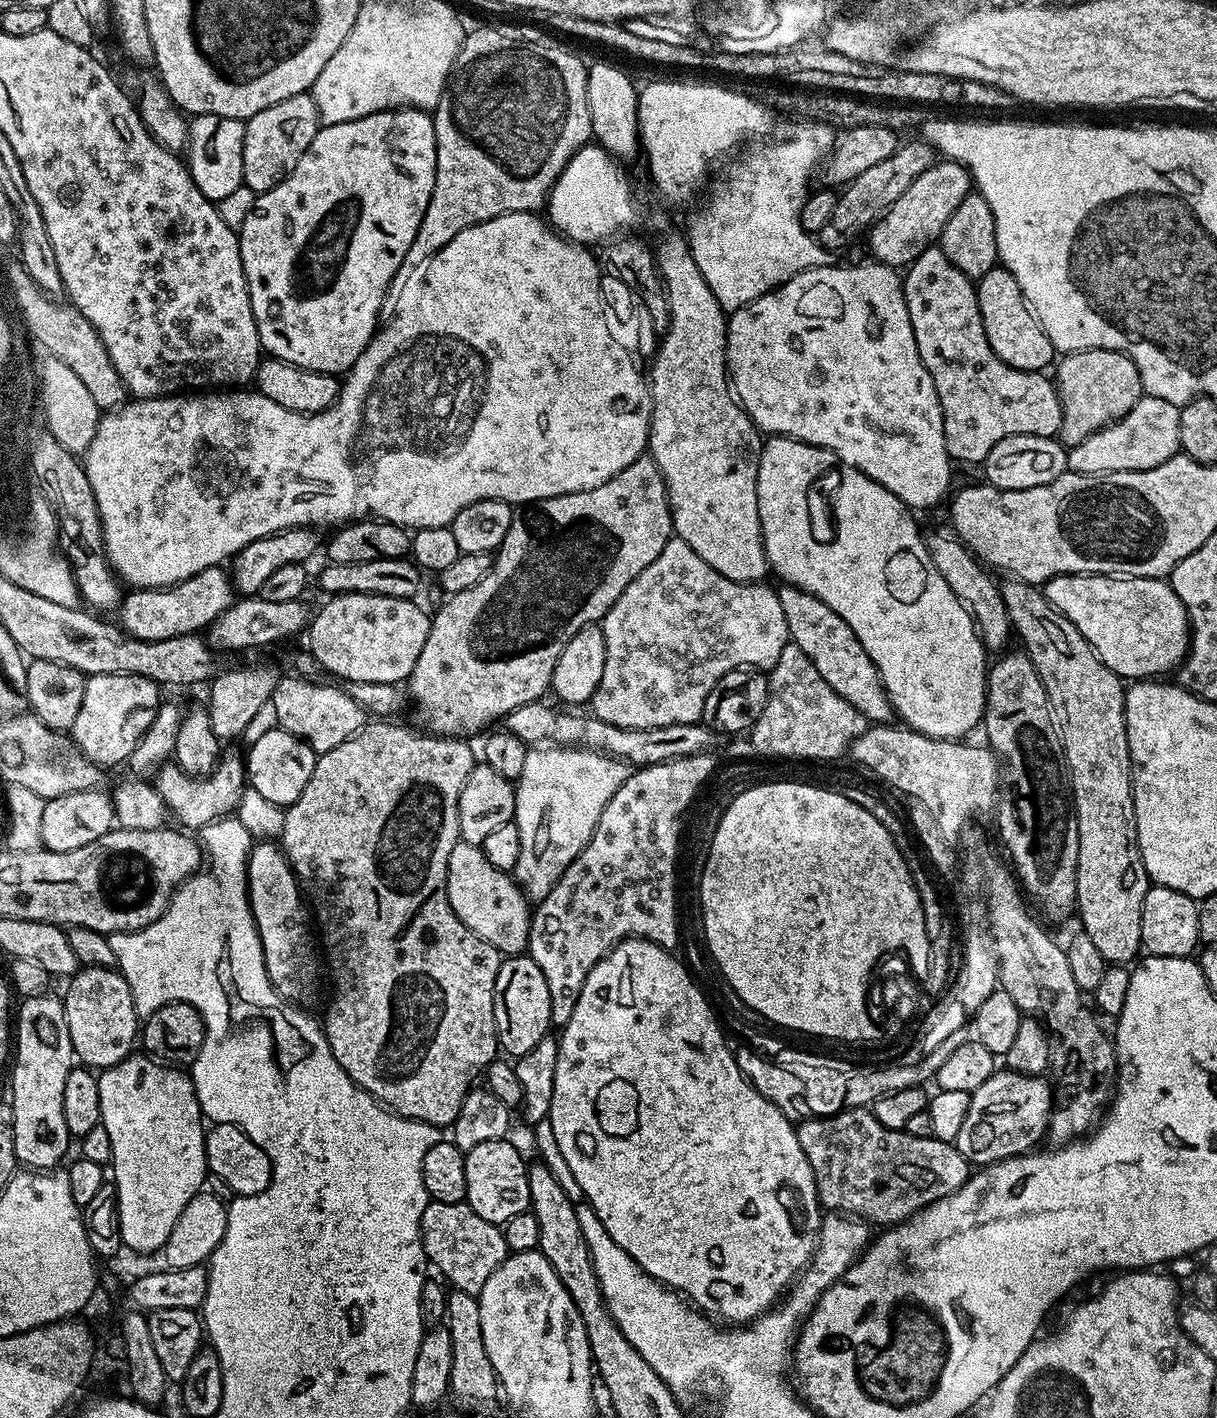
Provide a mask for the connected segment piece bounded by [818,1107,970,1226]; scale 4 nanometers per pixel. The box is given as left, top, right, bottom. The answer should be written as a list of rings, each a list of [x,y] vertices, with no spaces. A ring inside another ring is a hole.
[[[853,1107],[844,1110],[835,1117],[836,1124],[845,1128],[844,1136],[848,1140],[856,1140],[852,1144],[852,1168],[844,1168],[840,1176],[848,1180],[845,1184],[819,1185],[820,1203],[829,1213],[851,1214],[864,1222],[871,1222],[879,1226],[895,1226],[910,1219],[916,1212],[921,1212],[936,1200],[946,1198],[956,1192],[970,1175],[968,1159],[957,1150],[955,1144],[947,1144],[930,1134],[915,1136],[912,1130],[897,1130],[882,1126],[871,1110],[863,1107]]]

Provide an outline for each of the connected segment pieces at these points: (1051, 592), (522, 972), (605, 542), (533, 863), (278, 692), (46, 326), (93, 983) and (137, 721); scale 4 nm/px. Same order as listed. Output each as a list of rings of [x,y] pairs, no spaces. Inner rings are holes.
[[[1103,574],[1055,576],[1043,585],[1042,591],[1062,615],[1078,626],[1082,638],[1094,646],[1098,658],[1125,681],[1163,677],[1163,672],[1179,669],[1188,655],[1188,609],[1167,579]]]
[[[527,954],[501,959],[498,978],[494,982],[494,1026],[496,1042],[501,1049],[515,1058],[526,1054],[526,1050],[538,1046],[542,1038],[549,1035],[553,1027],[550,1014],[550,986],[542,978],[542,970]]]
[[[651,455],[639,456],[634,463],[626,466],[610,482],[598,486],[594,490],[582,490],[574,494],[565,496],[555,496],[545,500],[533,500],[531,504],[517,507],[512,513],[510,530],[506,530],[506,538],[502,538],[499,548],[494,553],[492,569],[478,582],[478,586],[470,586],[470,590],[462,590],[462,594],[454,594],[445,599],[445,604],[437,610],[436,616],[431,617],[432,625],[430,634],[426,634],[426,642],[422,645],[422,654],[418,654],[418,660],[414,662],[412,673],[408,675],[406,681],[406,692],[416,703],[416,720],[421,724],[421,729],[427,730],[433,736],[454,736],[457,738],[467,737],[467,732],[483,733],[491,720],[496,722],[503,721],[504,717],[509,716],[518,706],[526,706],[530,702],[540,700],[543,692],[546,693],[552,687],[552,675],[554,666],[558,666],[558,658],[562,658],[562,650],[566,650],[566,642],[578,634],[588,624],[603,621],[604,615],[618,602],[622,590],[662,554],[662,546],[673,539],[672,531],[672,511],[668,505],[668,491],[664,485],[662,474],[658,466],[653,462]]]
[[[536,746],[526,754],[526,762],[522,765],[522,774],[516,789],[516,814],[514,823],[518,826],[518,834],[522,837],[522,854],[518,854],[518,866],[514,879],[524,891],[529,901],[539,902],[550,894],[550,890],[562,878],[566,866],[582,854],[582,850],[590,842],[594,830],[598,826],[598,818],[602,818],[602,810],[606,810],[606,802],[618,794],[622,782],[630,774],[629,765],[604,752],[591,752],[588,748],[561,748],[559,746]]]
[[[289,674],[289,676],[285,678],[285,680],[284,677],[277,679],[276,689],[272,691],[272,699],[270,701],[270,712],[272,708],[273,714],[276,715],[275,723],[279,725],[279,727],[283,728],[284,731],[290,733],[292,737],[295,738],[297,741],[305,740],[305,742],[313,748],[313,753],[319,754],[322,752],[329,752],[330,750],[334,750],[334,746],[342,746],[342,742],[346,742],[347,740],[349,740],[349,738],[351,738],[352,735],[355,734],[355,732],[360,731],[360,729],[363,728],[366,723],[366,714],[360,709],[360,707],[358,706],[358,702],[354,702],[354,698],[350,698],[348,692],[343,687],[337,686],[335,683],[332,683],[333,685],[316,683],[320,682],[317,682],[315,679],[312,678],[305,678],[303,676],[298,676],[295,674]]]
[[[22,266],[15,267],[8,272],[8,284],[12,287],[16,308],[20,311],[29,334],[44,347],[45,353],[61,359],[78,374],[79,381],[86,386],[87,392],[99,408],[115,410],[121,407],[126,400],[126,389],[122,378],[118,378],[118,370],[114,370],[110,362],[110,354],[106,354],[106,346],[98,330],[94,330],[94,326],[90,326],[90,322],[86,322],[86,318],[82,318],[76,308],[67,303],[59,304],[59,299],[47,296]]]
[[[84,966],[67,984],[68,989],[62,992],[62,999],[75,1059],[95,1070],[103,1070],[133,1055],[132,1043],[138,1040],[138,1017],[124,975],[116,968]]]
[[[102,674],[85,679],[82,706],[78,718],[70,730],[76,745],[84,751],[84,756],[95,764],[120,764],[129,759],[138,742],[148,732],[150,722],[154,722],[156,712],[162,703],[161,685],[150,678],[138,674]]]

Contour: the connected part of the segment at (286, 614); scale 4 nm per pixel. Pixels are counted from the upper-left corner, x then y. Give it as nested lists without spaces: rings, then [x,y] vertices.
[[[259,594],[237,599],[207,629],[206,636],[217,649],[244,652],[247,648],[264,648],[279,640],[288,640],[305,631],[310,623],[310,611],[303,599],[290,602],[266,602]]]

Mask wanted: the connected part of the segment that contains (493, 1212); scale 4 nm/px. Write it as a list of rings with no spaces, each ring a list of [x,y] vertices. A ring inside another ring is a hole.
[[[511,1139],[482,1142],[474,1150],[464,1153],[466,1166],[466,1202],[478,1214],[491,1224],[504,1225],[514,1214],[529,1211],[530,1182],[528,1164],[520,1157],[520,1152],[511,1144]]]

